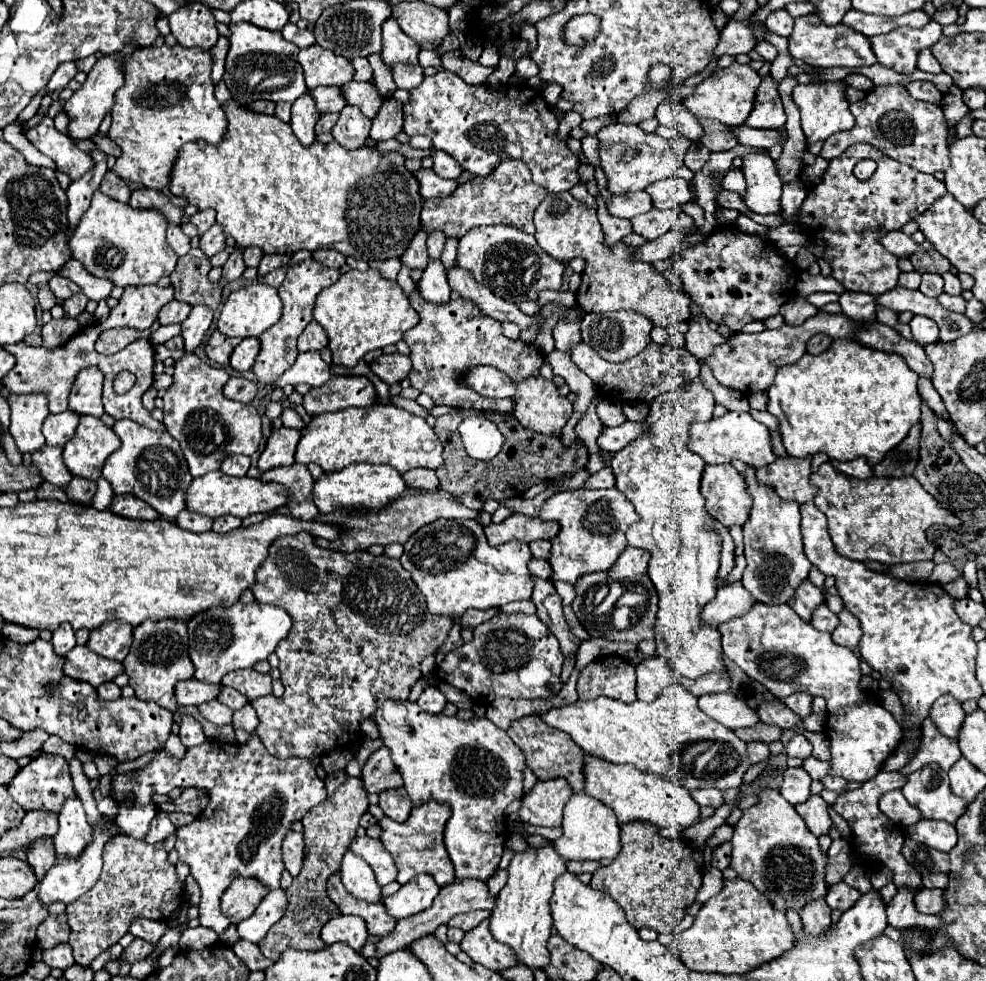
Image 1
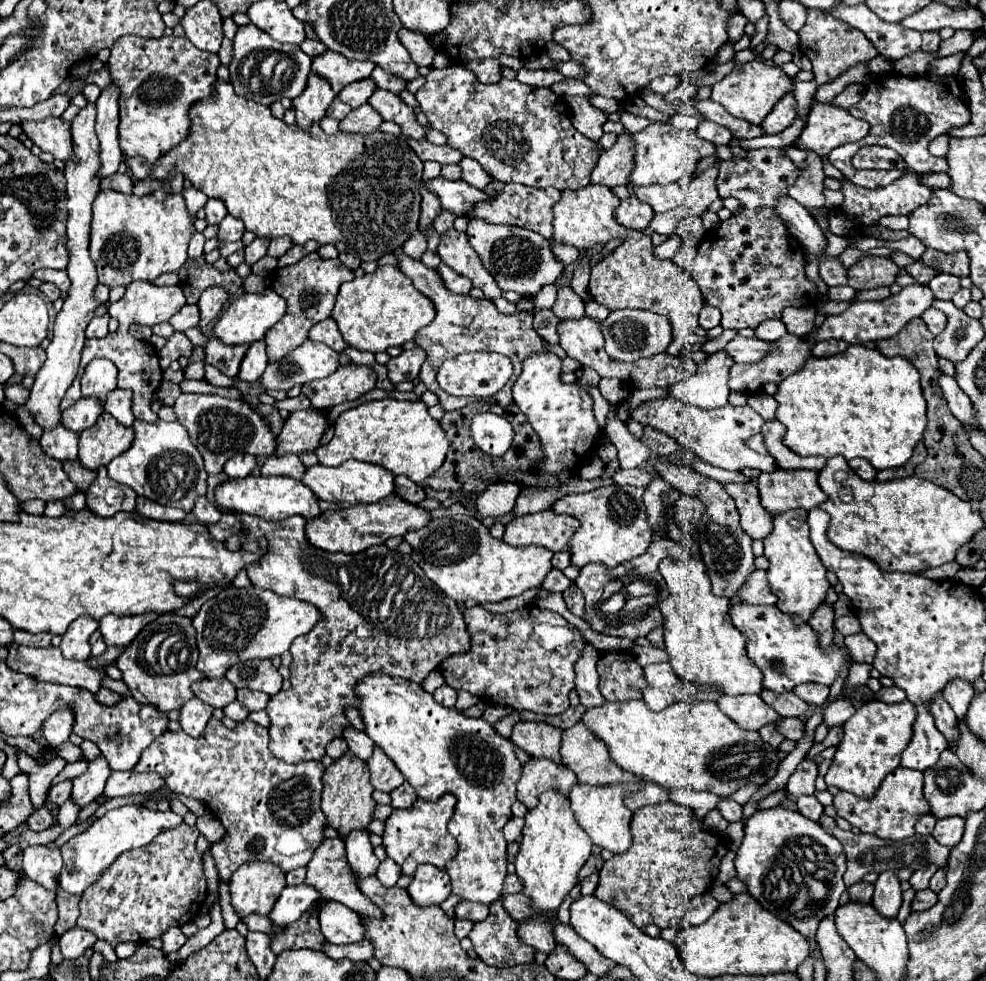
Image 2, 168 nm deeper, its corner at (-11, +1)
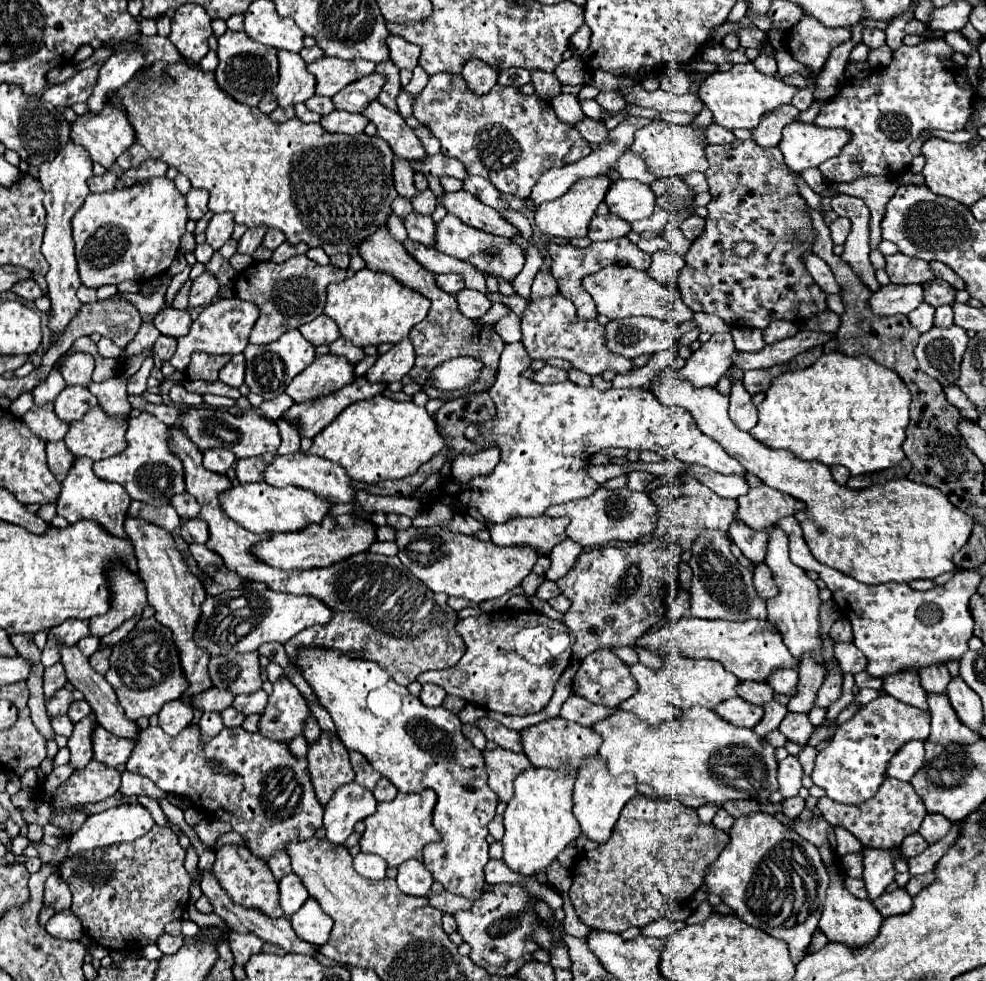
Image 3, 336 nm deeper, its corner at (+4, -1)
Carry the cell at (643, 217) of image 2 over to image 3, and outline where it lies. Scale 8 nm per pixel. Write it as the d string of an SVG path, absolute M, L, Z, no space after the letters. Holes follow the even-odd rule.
M596 215L590 223L590 231L588 237L592 241L610 241L610 239L618 239L618 237L626 237L630 231L630 223L624 223L624 219L620 219L618 215Z

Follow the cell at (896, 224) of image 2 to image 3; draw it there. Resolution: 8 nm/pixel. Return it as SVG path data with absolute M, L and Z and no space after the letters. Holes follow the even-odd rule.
M838 217L834 223L830 223L834 245L843 245L845 243L848 233L850 233L850 227L852 225L846 217Z

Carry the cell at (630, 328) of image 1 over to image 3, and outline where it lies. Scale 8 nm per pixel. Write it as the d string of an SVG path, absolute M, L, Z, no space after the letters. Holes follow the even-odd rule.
M626 317L626 319L614 319L610 321L604 329L606 329L606 347L622 357L634 359L640 355L652 355L658 351L668 349L670 345L676 343L678 339L678 331L676 331L678 323L672 319L654 319L654 317Z

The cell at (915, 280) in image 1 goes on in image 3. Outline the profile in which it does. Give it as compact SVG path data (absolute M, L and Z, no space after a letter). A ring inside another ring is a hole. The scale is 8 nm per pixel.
M902 253L886 257L886 273L892 283L926 283L934 279L926 261Z

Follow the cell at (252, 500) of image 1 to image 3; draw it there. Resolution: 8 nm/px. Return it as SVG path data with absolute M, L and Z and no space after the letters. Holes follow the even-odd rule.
M264 481L260 483L240 483L236 487L230 487L228 491L218 495L220 507L224 513L228 513L230 519L240 523L244 529L252 533L284 533L284 531L300 531L310 523L320 523L330 509L330 501L314 495L312 491L300 489L300 487L282 487L276 489Z

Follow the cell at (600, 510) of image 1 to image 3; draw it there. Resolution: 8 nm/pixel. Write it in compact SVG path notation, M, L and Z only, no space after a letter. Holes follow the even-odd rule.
M596 489L590 497L570 501L564 505L548 507L548 517L568 517L570 523L566 527L568 539L580 543L582 547L602 547L612 541L632 543L646 535L650 535L656 527L656 505L646 493L634 493L624 489Z

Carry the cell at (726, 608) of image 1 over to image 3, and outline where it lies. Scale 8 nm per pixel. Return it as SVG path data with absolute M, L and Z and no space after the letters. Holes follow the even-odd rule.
M764 563L756 565L756 569L754 569L754 587L756 587L756 593L762 599L770 599L770 597L774 597L778 593L778 589L776 589L776 585L772 581L772 573Z

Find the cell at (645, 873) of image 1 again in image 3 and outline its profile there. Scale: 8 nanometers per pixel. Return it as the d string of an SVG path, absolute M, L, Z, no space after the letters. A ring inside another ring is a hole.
M636 795L628 801L620 813L620 819L612 831L612 837L588 853L580 853L572 867L572 887L570 899L578 913L578 919L596 929L622 933L628 927L644 927L660 919L670 905L684 905L702 885L704 871L718 859L720 851L728 843L728 833L716 829L714 825L704 825L698 821L694 809L678 803L676 799L650 801L650 797Z

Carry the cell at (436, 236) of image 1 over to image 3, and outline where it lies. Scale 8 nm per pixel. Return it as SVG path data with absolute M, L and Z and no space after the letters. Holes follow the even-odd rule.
M428 189L428 191L420 191L414 199L412 199L412 207L416 213L422 213L422 215L432 215L434 209L436 209L436 197L434 193Z

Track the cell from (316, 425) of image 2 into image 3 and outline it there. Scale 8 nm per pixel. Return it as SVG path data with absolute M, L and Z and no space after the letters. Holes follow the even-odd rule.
M356 377L354 383L350 383L348 387L342 387L340 391L328 395L328 397L320 397L316 401L304 401L298 405L292 405L282 419L286 419L292 427L296 427L300 437L310 437L314 439L326 425L330 425L336 415L362 399L372 399L374 395L378 395L380 391L384 391L386 385L382 383L368 383L366 377Z

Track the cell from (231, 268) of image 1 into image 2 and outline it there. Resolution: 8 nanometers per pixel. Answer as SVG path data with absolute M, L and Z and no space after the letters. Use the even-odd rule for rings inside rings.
M257 237L249 247L245 247L245 263L253 265L255 261L259 261L267 253L269 241L271 241L269 237Z

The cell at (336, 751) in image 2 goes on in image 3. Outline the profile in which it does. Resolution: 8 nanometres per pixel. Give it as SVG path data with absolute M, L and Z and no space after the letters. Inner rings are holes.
M310 717L308 721L306 721L308 725L304 727L304 737L306 737L306 741L312 745L312 743L316 743L318 739L320 739L320 727L318 727L318 723L316 723L316 719L314 717Z

